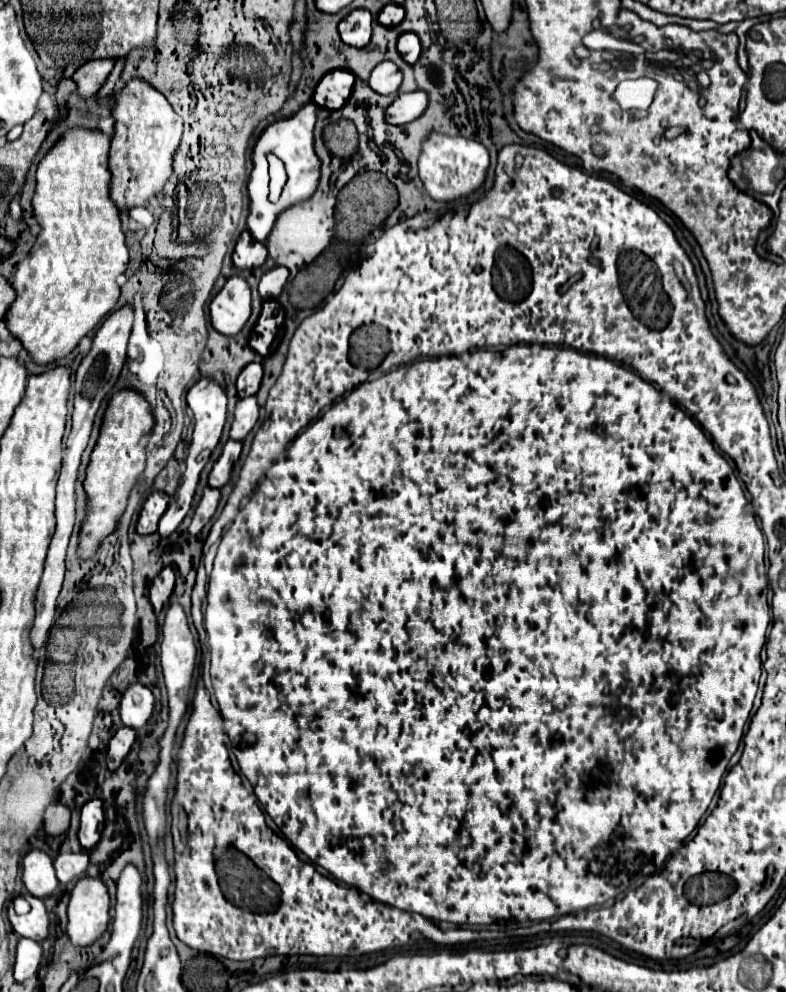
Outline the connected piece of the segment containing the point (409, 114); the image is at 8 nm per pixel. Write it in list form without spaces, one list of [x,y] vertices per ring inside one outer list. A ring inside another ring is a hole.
[[[411,91],[411,93],[401,93],[395,97],[395,101],[387,107],[385,111],[385,121],[389,125],[405,125],[427,109],[427,93],[425,91]]]

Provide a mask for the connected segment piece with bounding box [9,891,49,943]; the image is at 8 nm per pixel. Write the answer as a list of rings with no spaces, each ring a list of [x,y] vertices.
[[[27,891],[23,893],[23,897],[31,903],[31,911],[27,915],[17,915],[13,911],[13,907],[9,905],[9,921],[11,921],[11,927],[13,927],[13,931],[17,935],[41,943],[47,937],[47,933],[49,933],[49,917],[47,917],[45,905],[43,905],[41,899],[29,895]]]

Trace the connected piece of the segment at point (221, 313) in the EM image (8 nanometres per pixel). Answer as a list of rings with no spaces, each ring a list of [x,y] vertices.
[[[233,275],[225,281],[223,289],[213,297],[211,325],[223,335],[237,335],[251,315],[251,287],[249,283]]]

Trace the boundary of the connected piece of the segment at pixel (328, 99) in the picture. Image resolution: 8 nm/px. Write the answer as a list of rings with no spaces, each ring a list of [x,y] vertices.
[[[345,69],[343,71],[331,71],[319,81],[315,95],[313,95],[313,103],[323,107],[323,109],[337,111],[349,99],[353,83],[355,83],[355,77],[349,71],[345,71]]]

